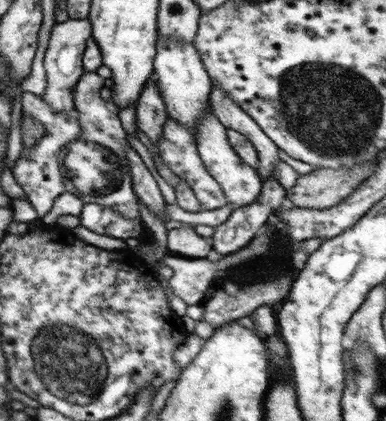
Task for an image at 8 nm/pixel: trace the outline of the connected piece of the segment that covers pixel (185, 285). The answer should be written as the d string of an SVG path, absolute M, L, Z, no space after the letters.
M277 214L273 215L264 229L246 247L236 253L226 255L216 262L211 262L207 258L191 258L180 255L171 255L163 258L163 264L170 266L174 271L173 276L168 280L173 293L181 298L188 306L203 304L215 285L224 277L229 267L236 266L250 258L265 255L265 252L270 249L271 240L274 237L272 235L278 230L275 227L278 221L280 221L279 216Z

